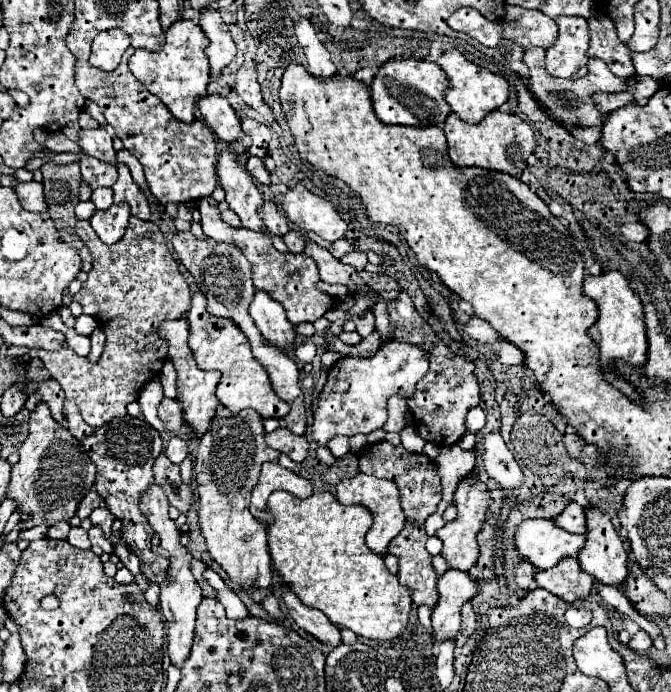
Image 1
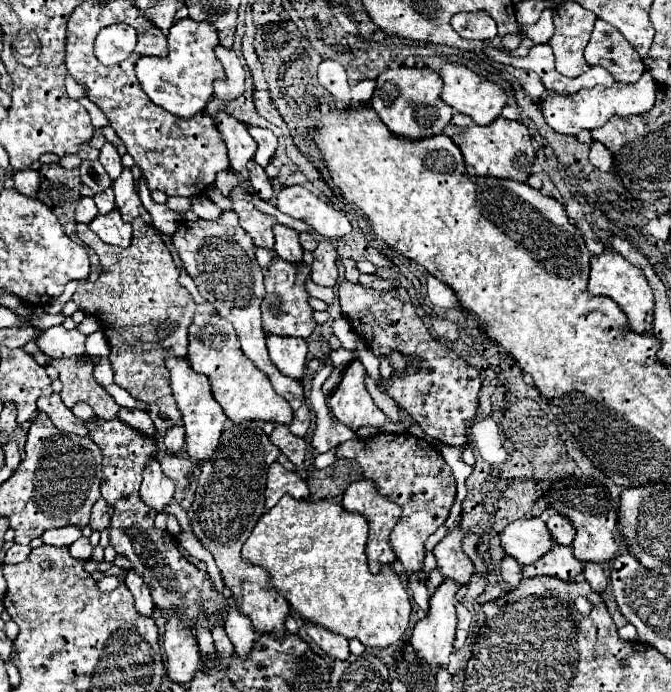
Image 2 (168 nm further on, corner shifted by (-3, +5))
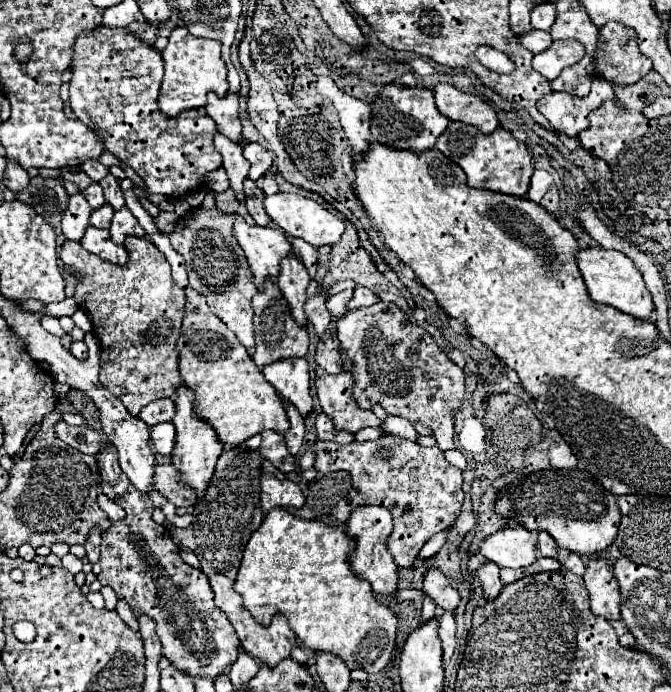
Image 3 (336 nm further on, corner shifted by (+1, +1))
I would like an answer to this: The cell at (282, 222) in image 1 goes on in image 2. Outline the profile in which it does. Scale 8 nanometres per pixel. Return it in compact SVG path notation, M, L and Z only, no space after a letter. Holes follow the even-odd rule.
M279 223L279 225L275 225L273 233L275 233L275 239L277 239L275 241L275 253L289 263L297 263L297 265L303 263L303 247L299 243L297 231Z

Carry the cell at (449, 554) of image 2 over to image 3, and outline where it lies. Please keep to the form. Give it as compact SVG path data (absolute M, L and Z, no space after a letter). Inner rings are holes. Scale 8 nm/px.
M431 567L423 579L423 591L429 595L439 607L447 611L455 611L459 605L459 591L451 587L447 575L439 567Z

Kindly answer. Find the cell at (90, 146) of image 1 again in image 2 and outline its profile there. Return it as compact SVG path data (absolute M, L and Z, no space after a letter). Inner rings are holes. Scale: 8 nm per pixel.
M105 143L105 145L103 145L101 155L99 155L99 161L103 163L103 167L105 167L105 171L109 173L111 181L115 181L115 179L121 175L121 171L123 171L121 157L119 157L117 149L115 149L111 143Z

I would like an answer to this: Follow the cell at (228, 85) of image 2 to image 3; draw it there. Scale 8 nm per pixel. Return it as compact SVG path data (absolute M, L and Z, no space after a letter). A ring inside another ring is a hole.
M227 93L225 97L207 95L207 115L215 121L217 131L227 135L229 139L239 141L241 121L239 121L239 93Z

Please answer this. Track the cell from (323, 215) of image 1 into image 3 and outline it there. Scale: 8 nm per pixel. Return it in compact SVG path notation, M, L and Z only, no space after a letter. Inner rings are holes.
M275 193L271 197L265 197L265 209L269 217L291 237L301 237L307 243L321 247L321 245L333 245L341 239L345 231L345 223L337 219L333 213L329 213L325 207L321 207L317 201L309 197L301 197L297 193Z

